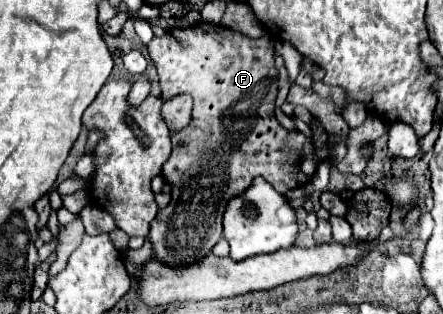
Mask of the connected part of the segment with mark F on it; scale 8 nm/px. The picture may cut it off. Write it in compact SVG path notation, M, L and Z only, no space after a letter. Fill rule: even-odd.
M199 22L189 30L169 30L165 36L153 38L147 48L159 74L161 96L169 98L175 94L189 94L193 98L193 120L185 130L171 134L173 152L161 172L167 184L171 184L173 198L153 220L149 240L153 244L153 258L165 262L165 266L191 266L197 258L205 258L205 254L209 254L219 242L223 234L221 218L229 198L245 192L257 176L265 176L265 180L283 194L285 190L307 182L317 170L317 160L313 158L313 144L301 132L285 130L275 118L279 80L273 60L273 42L267 34L253 40L241 32ZM303 148L307 152L305 176L301 178L299 162Z

